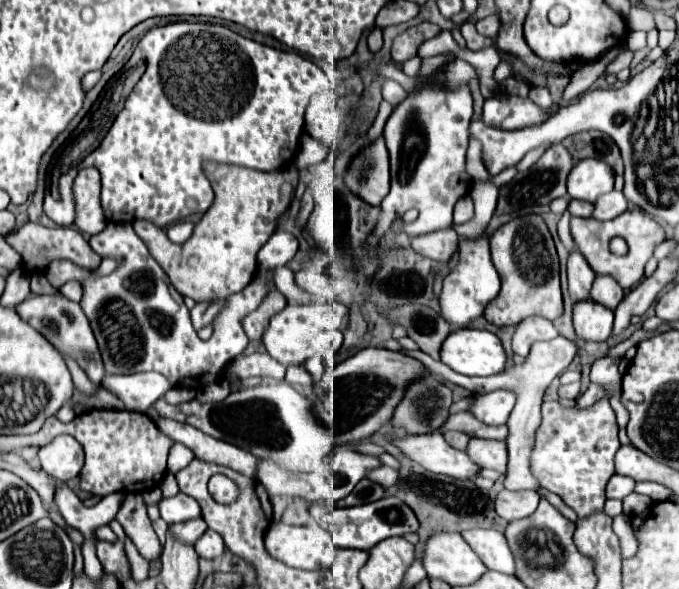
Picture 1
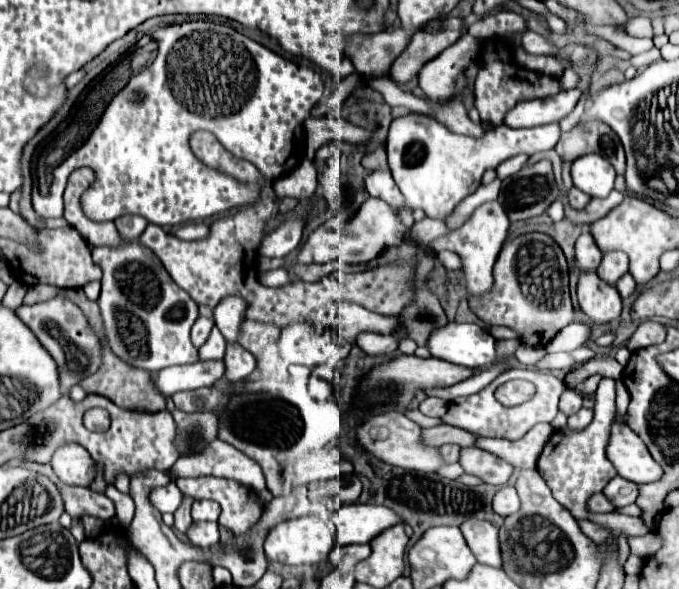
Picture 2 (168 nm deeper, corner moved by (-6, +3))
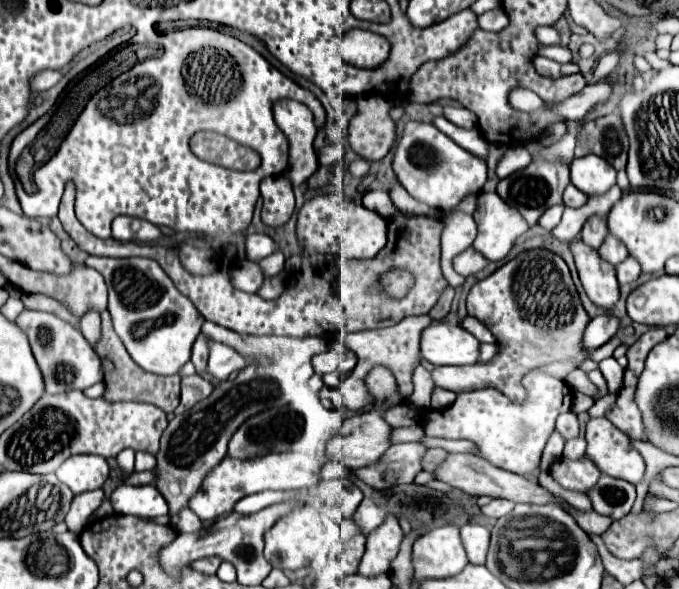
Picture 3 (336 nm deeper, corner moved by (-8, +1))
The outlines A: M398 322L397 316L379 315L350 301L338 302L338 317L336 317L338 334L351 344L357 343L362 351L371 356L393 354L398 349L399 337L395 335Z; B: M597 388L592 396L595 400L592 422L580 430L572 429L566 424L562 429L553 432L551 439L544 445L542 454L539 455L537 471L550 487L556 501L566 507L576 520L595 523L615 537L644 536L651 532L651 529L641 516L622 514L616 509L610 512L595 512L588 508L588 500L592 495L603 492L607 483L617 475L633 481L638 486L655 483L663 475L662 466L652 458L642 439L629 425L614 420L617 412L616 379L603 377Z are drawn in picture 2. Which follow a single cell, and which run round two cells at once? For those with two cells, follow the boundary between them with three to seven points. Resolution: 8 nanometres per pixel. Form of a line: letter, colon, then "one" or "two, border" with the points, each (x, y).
A: two, border (394, 334), (364, 330), (356, 336), (356, 342)
B: two, border (615, 422), (611, 426), (605, 455), (613, 464), (614, 470), (618, 474)

